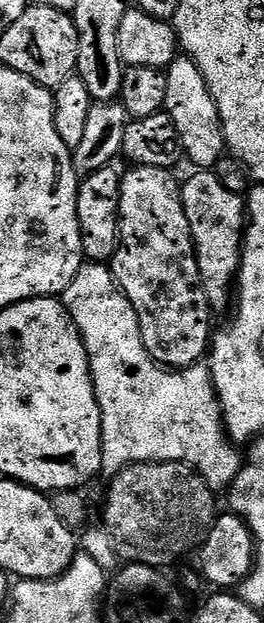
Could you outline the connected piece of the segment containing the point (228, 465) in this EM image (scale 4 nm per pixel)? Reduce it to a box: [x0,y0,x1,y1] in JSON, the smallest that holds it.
[60,261,243,491]

